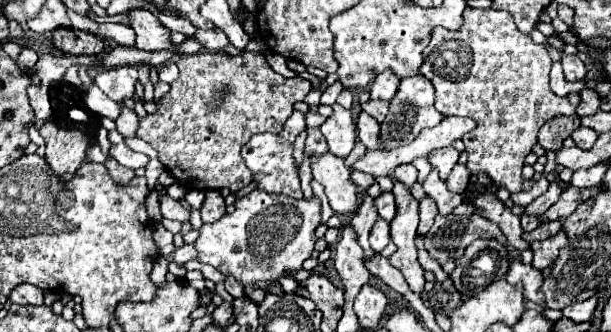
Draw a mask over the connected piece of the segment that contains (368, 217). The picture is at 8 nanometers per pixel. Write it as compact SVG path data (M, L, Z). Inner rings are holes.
M364 193L362 195L362 203L360 203L360 207L354 213L354 217L352 217L350 223L352 223L352 227L358 233L358 243L362 245L366 257L372 257L374 255L374 251L368 245L368 233L370 233L370 227L374 225L376 219L378 219L378 213L376 213L376 207L374 207L374 199Z

